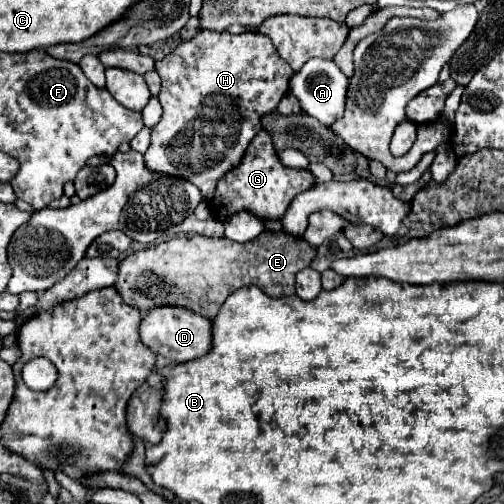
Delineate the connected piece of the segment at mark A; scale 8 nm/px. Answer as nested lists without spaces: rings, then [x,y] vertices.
[[[309,59],[297,73],[293,73],[293,79],[291,79],[291,85],[289,85],[289,93],[293,93],[299,99],[301,109],[305,113],[315,117],[323,125],[331,127],[333,121],[341,119],[341,113],[345,109],[347,77],[329,59]]]

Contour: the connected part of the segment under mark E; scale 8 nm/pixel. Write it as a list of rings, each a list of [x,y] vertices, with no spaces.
[[[263,231],[249,243],[235,243],[227,237],[175,237],[167,243],[127,255],[117,271],[115,291],[123,301],[141,313],[157,305],[181,305],[207,319],[213,319],[225,299],[245,287],[255,285],[269,297],[289,297],[295,293],[295,275],[311,265],[315,249],[305,239],[285,231]]]

